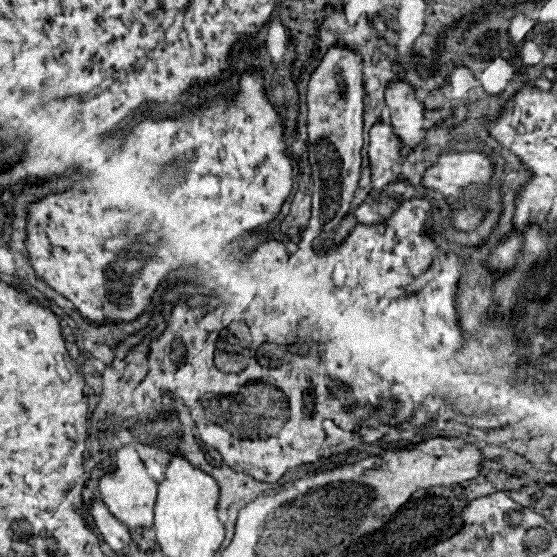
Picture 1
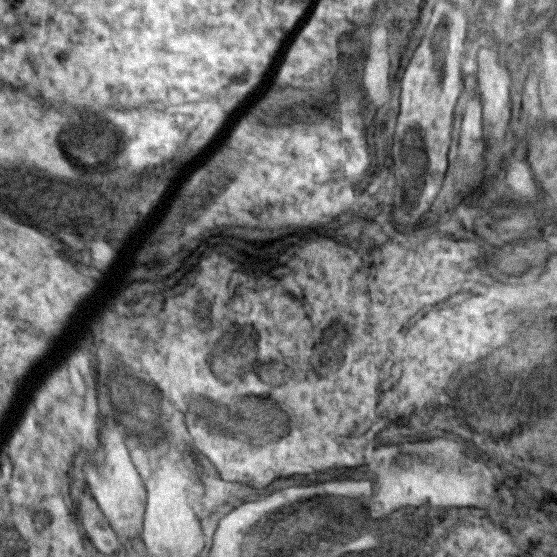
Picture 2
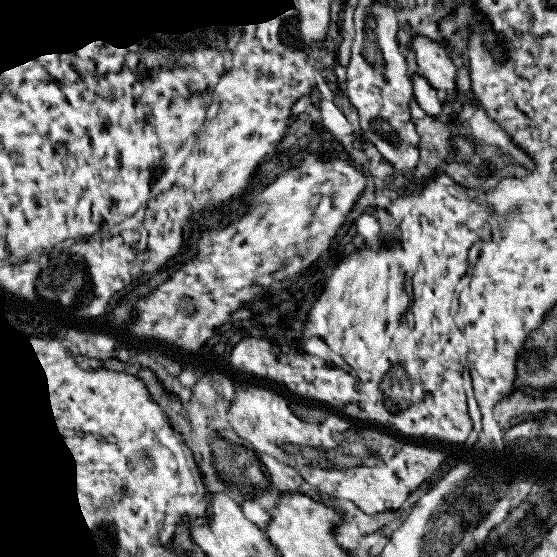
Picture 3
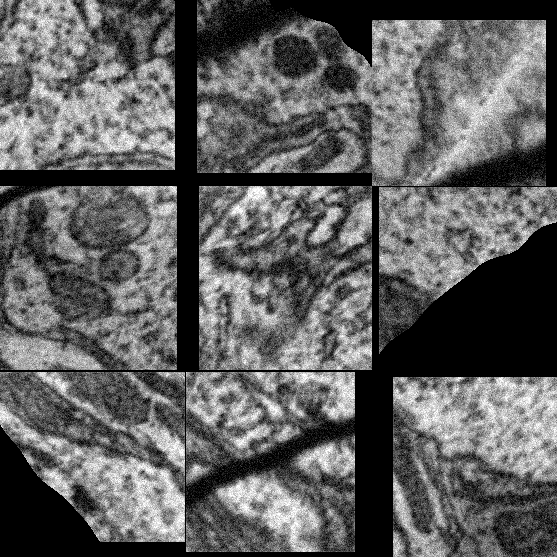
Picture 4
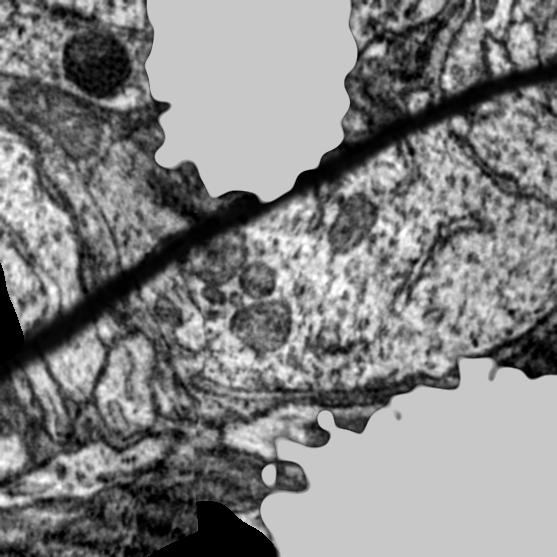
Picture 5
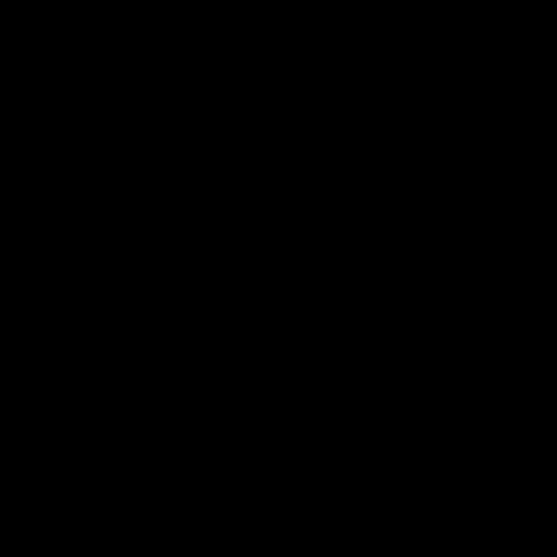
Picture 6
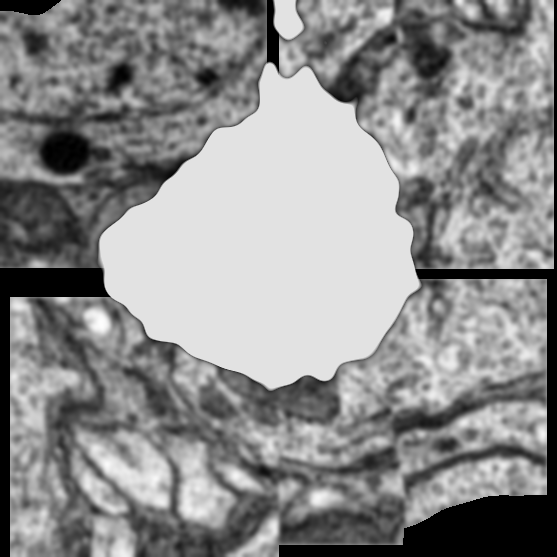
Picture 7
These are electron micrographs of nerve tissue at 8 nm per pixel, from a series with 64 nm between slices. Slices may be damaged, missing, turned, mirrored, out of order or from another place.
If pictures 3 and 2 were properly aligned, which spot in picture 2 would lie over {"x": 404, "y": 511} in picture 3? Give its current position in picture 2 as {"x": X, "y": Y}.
{"x": 264, "y": 489}

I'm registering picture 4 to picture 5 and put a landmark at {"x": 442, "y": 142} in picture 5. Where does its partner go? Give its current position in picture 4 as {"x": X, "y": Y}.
{"x": 220, "y": 280}

